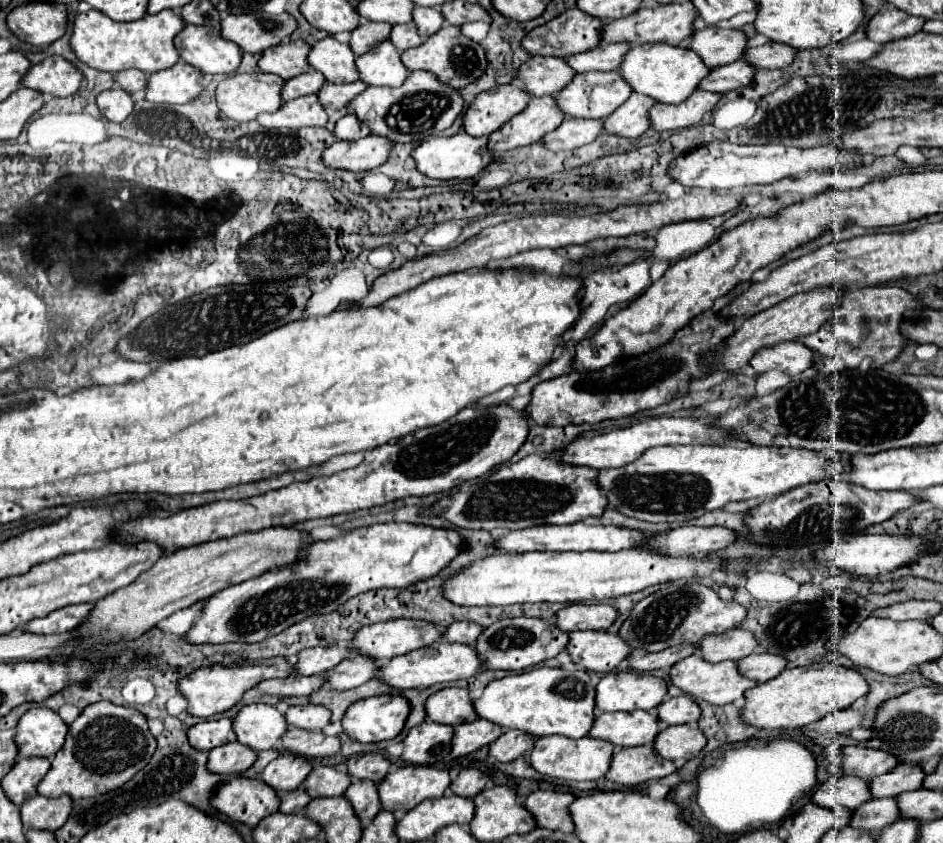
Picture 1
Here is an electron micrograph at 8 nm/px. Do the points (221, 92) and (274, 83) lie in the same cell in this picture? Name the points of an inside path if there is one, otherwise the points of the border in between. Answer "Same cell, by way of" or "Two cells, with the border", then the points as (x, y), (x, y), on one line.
Same cell, by way of (243, 96)

